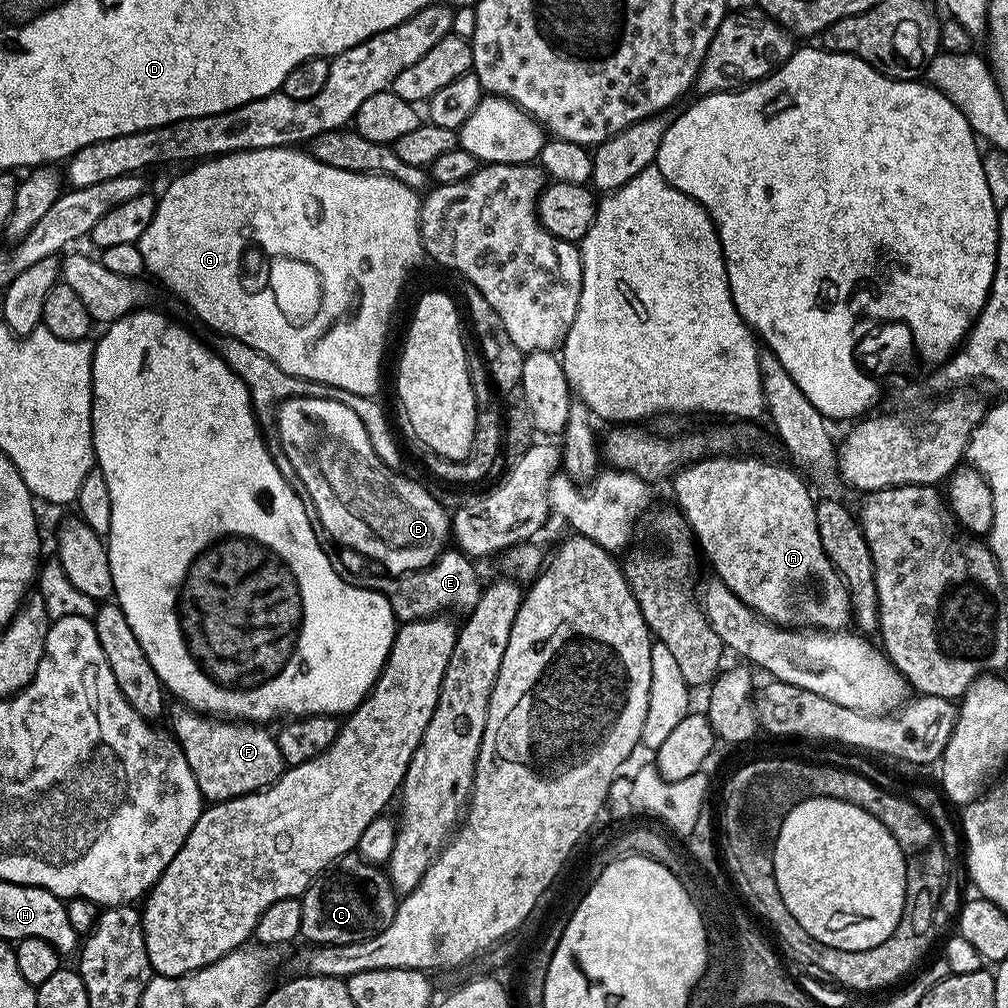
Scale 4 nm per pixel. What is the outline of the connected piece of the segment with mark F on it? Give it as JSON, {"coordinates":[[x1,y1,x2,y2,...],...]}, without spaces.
{"coordinates":[[179,702,171,705,171,735,190,762,190,774,198,782,205,801,219,802,245,796,258,788,268,788,286,767,276,745,276,737,256,722,237,722,231,718,209,718,205,713]]}

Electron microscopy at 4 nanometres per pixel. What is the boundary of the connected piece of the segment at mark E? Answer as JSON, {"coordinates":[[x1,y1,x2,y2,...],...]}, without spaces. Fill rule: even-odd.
{"coordinates":[[445,550,428,568,420,572,409,572,403,577,404,588,383,589,383,594,390,602,392,613,397,621,424,620,428,617,439,617,453,608,459,614,467,613,478,602,482,591,480,576,471,559,459,550]]}

